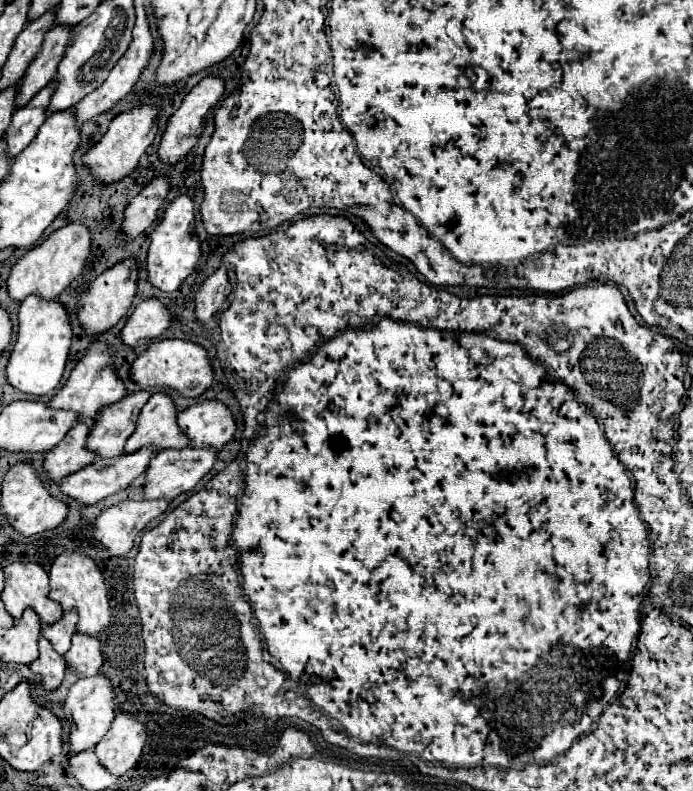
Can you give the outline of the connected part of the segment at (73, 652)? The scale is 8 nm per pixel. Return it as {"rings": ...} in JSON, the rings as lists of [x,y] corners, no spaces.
{"rings":[[[75,634],[73,636],[73,644],[69,648],[69,652],[65,654],[67,666],[79,676],[95,676],[101,670],[103,664],[103,654],[101,654],[101,644],[95,636],[87,636],[87,634]]]}

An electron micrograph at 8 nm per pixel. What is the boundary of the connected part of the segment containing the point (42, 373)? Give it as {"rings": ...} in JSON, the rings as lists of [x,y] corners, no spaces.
{"rings":[[[39,294],[27,296],[19,308],[19,336],[11,350],[7,364],[7,380],[21,392],[43,396],[49,394],[61,380],[67,354],[71,348],[71,322],[65,304],[57,298],[41,298]]]}

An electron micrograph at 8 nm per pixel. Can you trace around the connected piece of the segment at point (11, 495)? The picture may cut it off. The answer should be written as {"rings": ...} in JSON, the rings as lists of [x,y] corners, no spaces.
{"rings":[[[29,460],[13,464],[5,474],[5,480],[1,486],[1,508],[3,508],[3,514],[9,518],[9,524],[25,536],[33,536],[37,532],[55,528],[69,514],[69,506],[47,492],[47,488],[39,480],[39,474],[33,468],[33,462]]]}

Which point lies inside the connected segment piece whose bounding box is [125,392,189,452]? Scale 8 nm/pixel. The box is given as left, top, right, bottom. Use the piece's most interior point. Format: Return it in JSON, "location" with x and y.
{"location":[157,425]}

